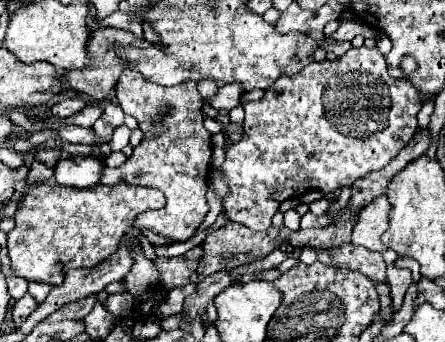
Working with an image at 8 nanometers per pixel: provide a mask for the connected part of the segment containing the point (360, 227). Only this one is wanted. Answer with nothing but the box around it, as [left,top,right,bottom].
[351,196,391,252]

